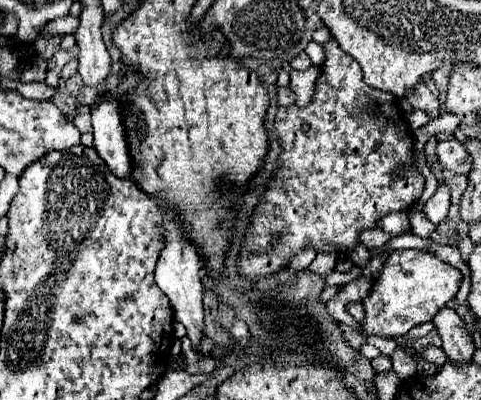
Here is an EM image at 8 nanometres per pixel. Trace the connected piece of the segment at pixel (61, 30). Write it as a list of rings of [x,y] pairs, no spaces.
[[[60,17],[58,21],[50,21],[50,25],[46,25],[46,29],[42,29],[40,37],[58,37],[58,35],[66,35],[66,33],[74,33],[78,27],[78,19],[76,17]]]

